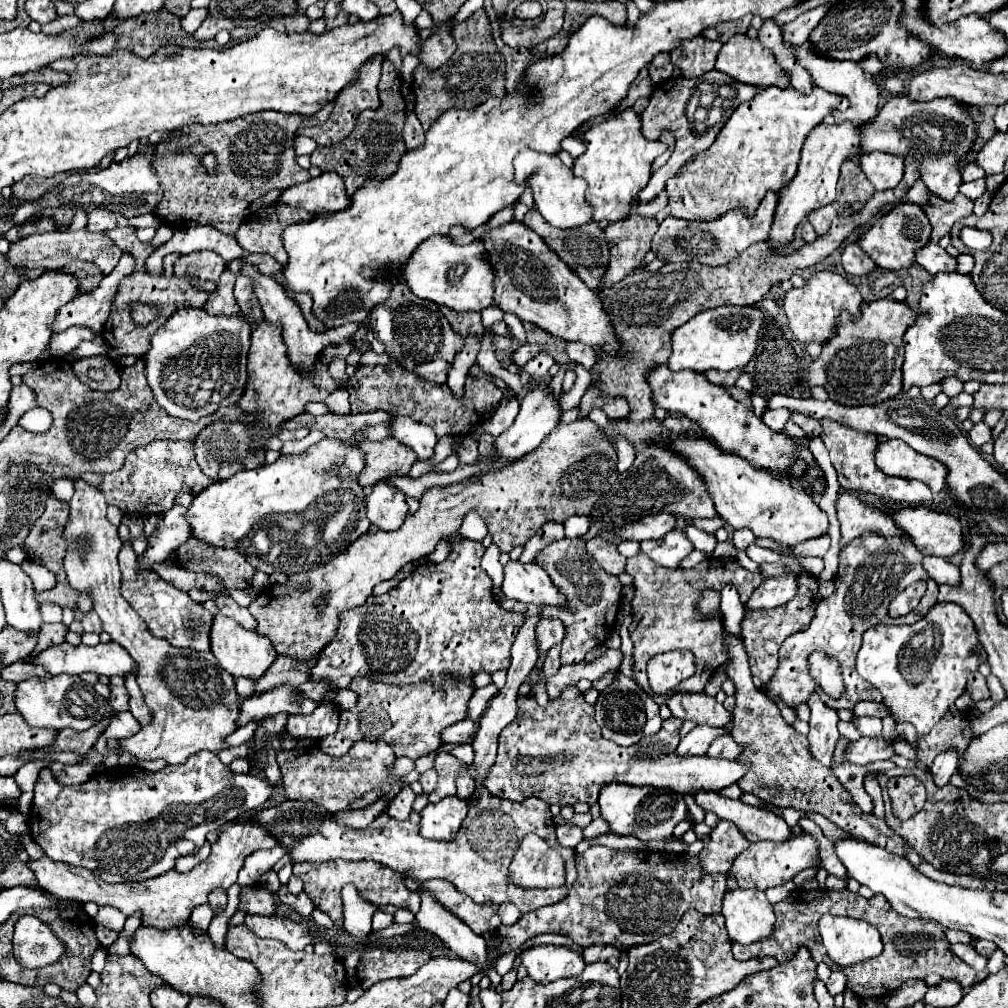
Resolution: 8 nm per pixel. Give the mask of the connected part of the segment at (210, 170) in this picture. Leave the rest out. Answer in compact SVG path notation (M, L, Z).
M213 151L205 153L199 161L201 161L201 165L205 167L205 173L207 173L207 175L215 175L215 173L217 173L217 155L213 155Z

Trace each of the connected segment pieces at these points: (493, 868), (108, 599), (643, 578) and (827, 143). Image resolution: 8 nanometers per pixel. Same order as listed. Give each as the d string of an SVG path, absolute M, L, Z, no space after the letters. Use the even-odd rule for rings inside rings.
M477 787L473 793L473 799L475 801L469 803L469 811L461 825L461 831L457 831L453 841L427 839L419 833L419 823L397 821L387 813L381 813L365 829L353 829L349 825L337 823L333 813L329 813L327 809L321 809L313 801L303 803L303 801L287 799L281 805L257 811L251 817L251 821L271 831L277 843L287 849L291 863L325 863L333 859L347 859L347 861L373 859L383 867L389 867L411 879L449 881L451 885L455 885L459 893L471 897L479 905L483 903L499 905L499 899L503 898L502 903L509 902L517 905L521 913L529 913L533 909L561 901L569 893L569 885L573 885L573 881L577 879L577 871L575 871L574 851L559 847L556 834L553 834L555 821L549 811L549 805L539 797L529 797L529 799L523 799L521 803L513 803L513 801L489 795L485 787ZM527 833L535 833L546 840L549 846L559 847L565 861L565 877L567 877L565 885L557 889L523 889L509 881L508 867L511 858L499 859L499 855L515 855L521 839ZM499 882L505 882L507 895L499 895Z
M77 479L75 495L71 499L71 515L65 527L69 547L63 563L69 585L91 595L93 609L103 623L103 631L107 631L111 639L117 641L135 661L135 679L151 713L151 723L145 725L137 735L119 739L119 749L127 751L137 761L163 759L167 765L185 763L189 755L201 749L225 749L227 745L223 739L237 729L235 719L239 715L239 695L235 693L233 677L217 667L217 661L209 651L197 653L171 647L165 639L155 639L149 633L143 619L119 593L121 571L117 551L121 549L121 539L117 535L117 527L107 521L105 511L107 501L103 493L97 487L87 485L83 479ZM81 535L89 537L89 555L79 553L81 545L75 543L75 539Z
M645 555L629 557L625 563L625 573L629 573L635 581L635 597L631 601L633 613L641 613L637 629L631 633L635 635L635 647L633 647L633 679L647 691L654 701L661 706L667 699L678 692L696 693L702 692L709 677L725 663L725 647L721 647L721 619L701 619L697 615L697 591L701 587L721 587L725 583L731 583L739 589L741 601L747 601L751 593L761 585L763 575L751 573L739 565L739 561L725 561L725 559L705 559L693 569L667 569L657 563L653 563ZM673 649L687 649L695 655L696 673L683 680L674 691L668 695L653 695L653 691L647 685L647 661L665 651Z
M903 93L903 95L893 95L883 105L883 109L875 115L875 119L871 119L869 123L863 123L861 127L857 127L853 123L843 123L843 125L825 125L825 123L819 123L807 135L807 141L805 141L803 151L801 151L801 161L799 161L797 175L785 187L785 191L779 193L779 205L777 205L777 211L775 211L775 221L773 221L771 233L769 233L769 245L773 249L777 249L779 245L789 243L793 239L793 231L795 231L797 223L801 223L813 209L823 207L823 205L827 205L827 203L831 203L835 199L841 163L845 159L857 159L859 155L871 153L871 151L893 153L897 157L911 155L913 159L919 161L919 173L921 173L921 179L925 181L927 189L931 193L939 195L941 199L951 201L959 193L959 187L963 183L963 179L961 179L963 161L965 161L967 155L973 155L973 143L975 143L975 139L977 139L977 123L969 115L969 107L963 105L955 97L941 97L941 99L931 99L931 101L911 101L909 95Z

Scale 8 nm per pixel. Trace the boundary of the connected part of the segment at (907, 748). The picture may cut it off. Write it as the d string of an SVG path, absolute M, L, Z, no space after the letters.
M899 737L899 741L893 741L893 749L895 749L895 753L897 753L897 755L903 755L905 759L919 761L919 759L917 759L917 753L913 751L913 747L911 747L905 739L901 739L901 737Z

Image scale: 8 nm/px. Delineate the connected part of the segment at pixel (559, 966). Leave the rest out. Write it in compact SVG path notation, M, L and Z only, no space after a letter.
M537 945L521 953L521 963L525 965L529 977L535 983L551 983L561 977L579 975L585 967L583 957L567 947Z

